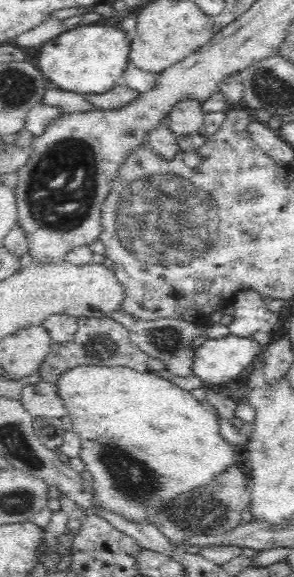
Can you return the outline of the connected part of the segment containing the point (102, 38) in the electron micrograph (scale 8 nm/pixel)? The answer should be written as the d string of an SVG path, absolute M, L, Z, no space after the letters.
M101 24L75 26L46 42L39 53L38 69L47 78L48 84L77 94L103 94L119 84L124 72L129 67L131 39L119 26Z

